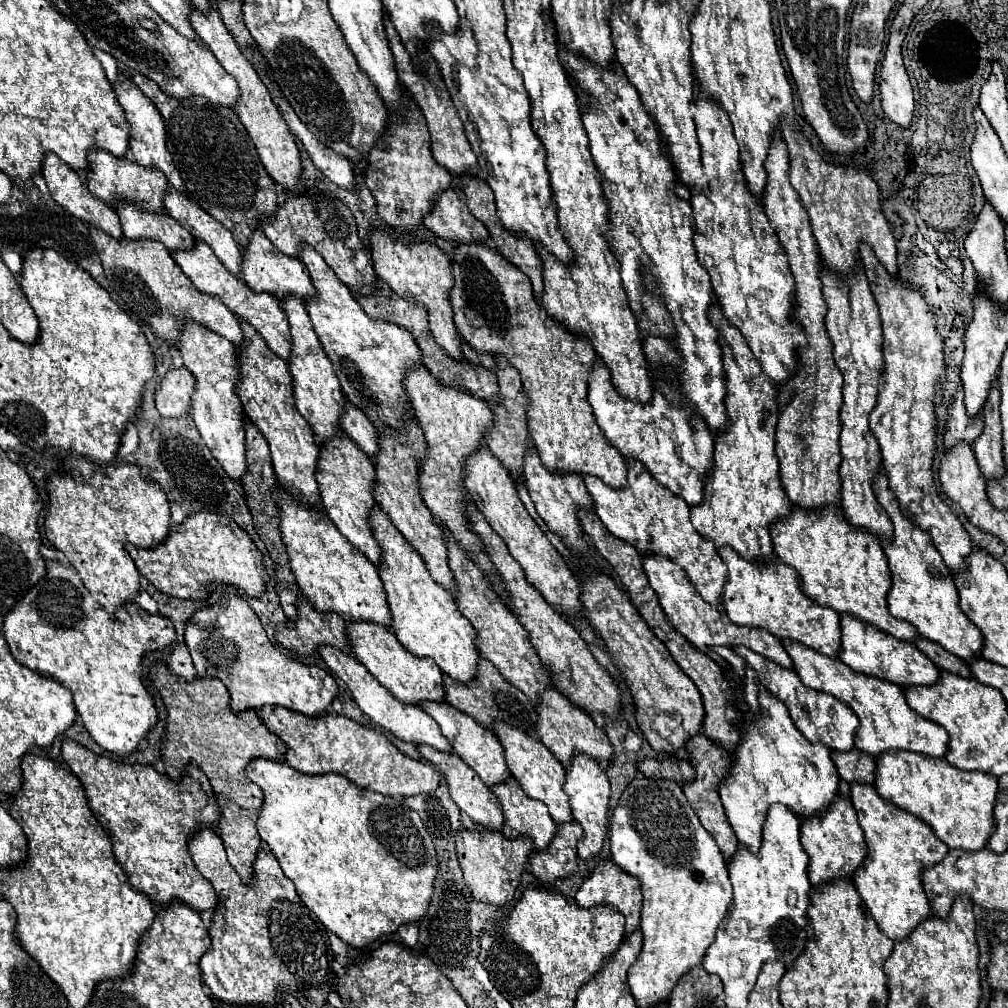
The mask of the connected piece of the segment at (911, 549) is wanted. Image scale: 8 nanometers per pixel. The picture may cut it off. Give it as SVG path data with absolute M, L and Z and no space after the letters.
M881 474L873 480L873 490L875 490L879 504L885 508L885 512L889 514L889 518L893 522L893 540L881 542L885 554L887 554L887 560L889 560L891 574L893 574L893 586L887 596L889 612L895 618L913 624L917 628L919 636L923 636L931 642L937 642L939 646L943 646L947 652L955 654L961 660L969 662L969 660L981 656L983 636L975 628L975 624L961 612L959 594L957 594L953 576L951 576L949 568L945 566L945 562L941 560L941 554L937 552L937 548L933 548L929 534L923 532L921 528L917 528L911 520L907 520L901 514L895 496L887 488L885 474Z

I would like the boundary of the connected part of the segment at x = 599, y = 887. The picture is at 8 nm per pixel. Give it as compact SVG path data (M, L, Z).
M601 862L595 866L593 874L581 884L579 892L575 894L575 902L581 908L595 908L595 906L613 906L615 910L619 910L627 924L625 924L625 936L631 936L637 928L639 928L639 914L641 914L641 904L643 904L643 896L641 896L641 888L639 882L633 880L631 874L621 872L619 866L615 866L613 862Z

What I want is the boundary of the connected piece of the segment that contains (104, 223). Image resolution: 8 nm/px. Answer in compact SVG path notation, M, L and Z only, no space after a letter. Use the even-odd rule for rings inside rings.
M47 154L45 156L45 170L43 170L43 178L51 190L51 196L57 204L61 204L71 216L79 218L83 224L87 226L95 226L95 228L101 228L103 232L107 232L109 236L113 236L115 240L121 240L123 238L123 232L121 232L121 222L119 222L119 216L117 212L107 206L105 202L97 200L85 186L83 178L79 174L75 174L75 170L71 170L69 166L65 166L57 154Z

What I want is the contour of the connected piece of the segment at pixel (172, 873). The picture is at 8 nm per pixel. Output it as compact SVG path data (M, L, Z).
M65 740L61 750L63 760L81 780L93 814L105 824L105 832L113 840L115 858L125 870L129 884L159 906L183 902L197 912L215 912L217 894L195 868L187 846L187 840L203 826L217 826L221 820L221 808L203 772L191 766L181 782L173 782L151 766L119 764L71 740Z

